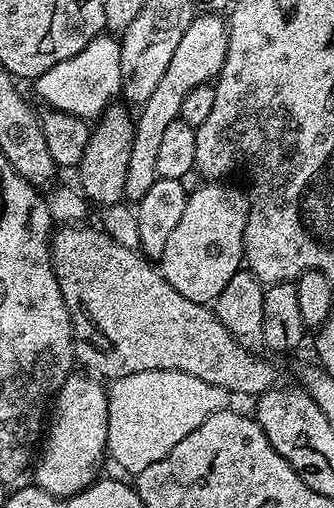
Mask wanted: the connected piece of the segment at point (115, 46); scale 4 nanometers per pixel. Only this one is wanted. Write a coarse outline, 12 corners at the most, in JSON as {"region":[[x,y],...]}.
{"region":[[93,38],[34,78],[44,106],[98,119],[120,96],[121,47]]}

